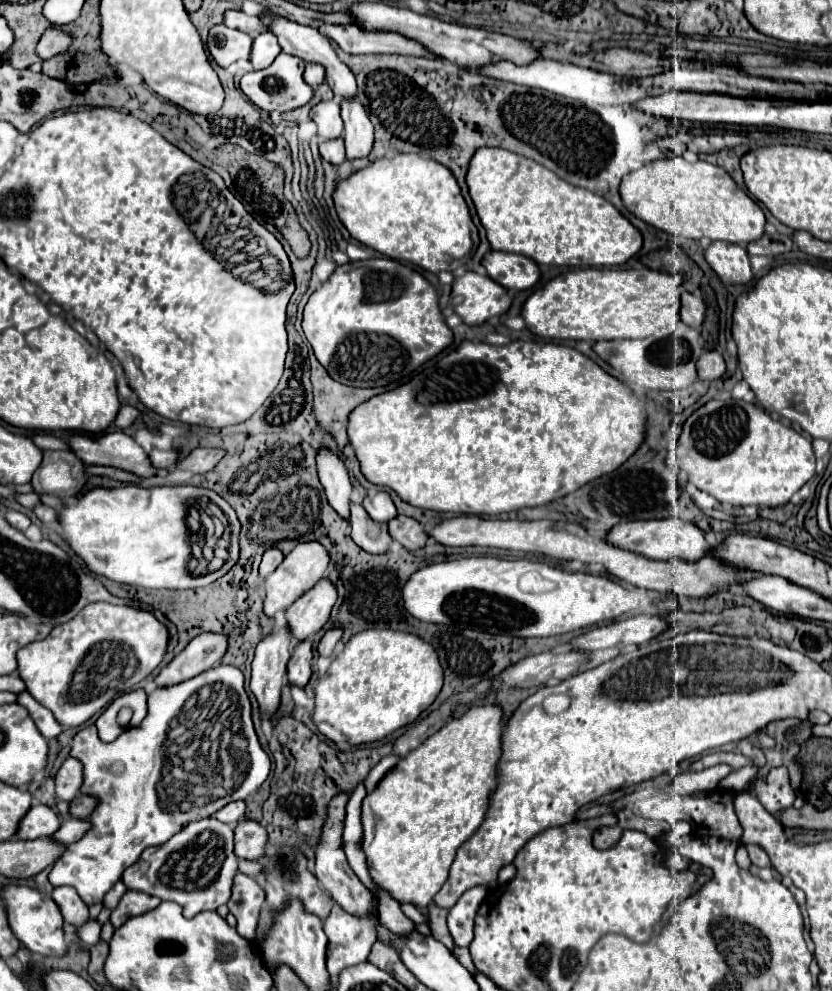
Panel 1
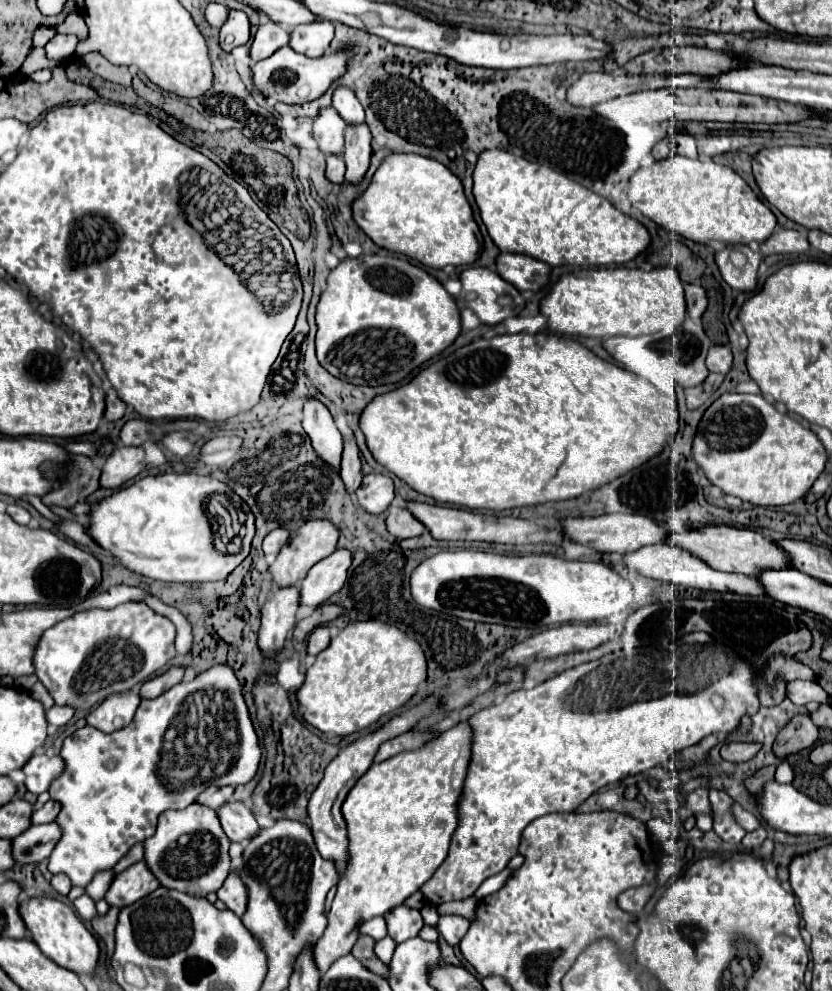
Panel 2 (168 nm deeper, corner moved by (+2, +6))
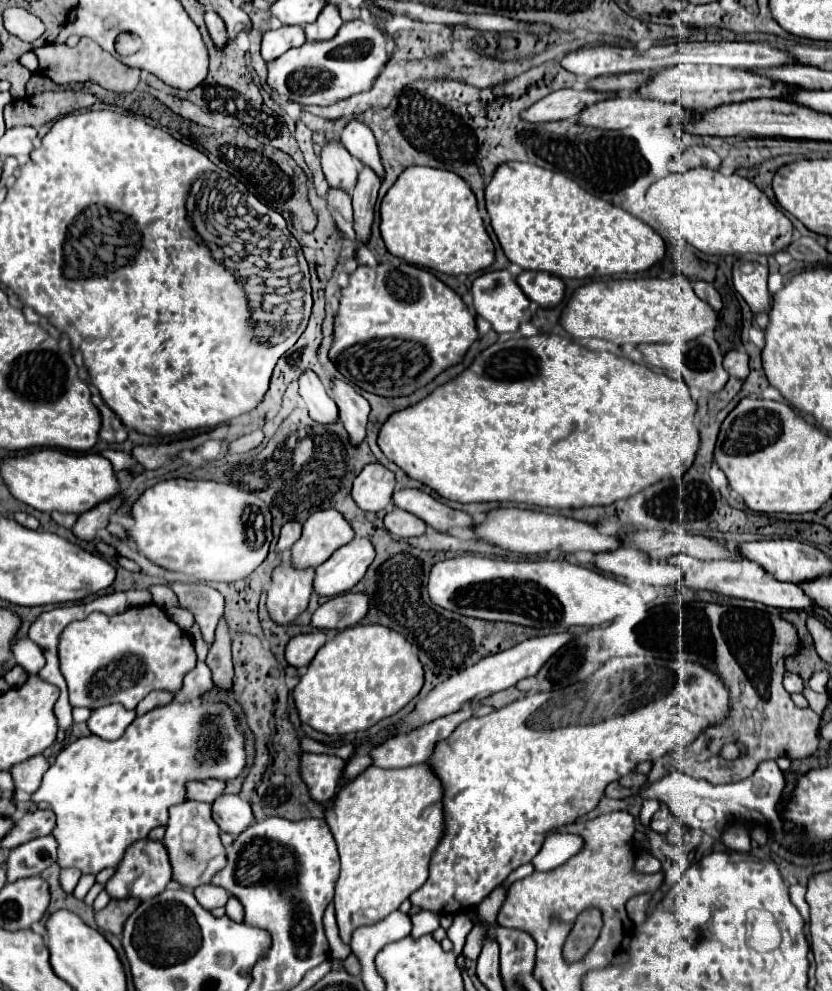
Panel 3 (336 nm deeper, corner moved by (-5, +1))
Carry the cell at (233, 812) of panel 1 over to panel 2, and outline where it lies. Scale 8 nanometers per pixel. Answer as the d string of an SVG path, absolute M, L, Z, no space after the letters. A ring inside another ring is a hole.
M225 786L225 788L205 788L205 792L201 792L201 796L197 796L197 802L207 804L209 808L217 810L221 804L225 804L227 800L231 800L233 796L233 786Z

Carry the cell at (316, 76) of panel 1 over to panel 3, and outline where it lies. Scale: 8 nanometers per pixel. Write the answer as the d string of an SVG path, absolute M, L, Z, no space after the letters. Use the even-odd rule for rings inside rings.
M330 3L328 9L324 9L324 13L320 13L320 17L314 23L308 23L304 27L304 31L308 41L330 41L332 37L336 37L340 27L342 27L342 19L338 15L338 9L336 5Z

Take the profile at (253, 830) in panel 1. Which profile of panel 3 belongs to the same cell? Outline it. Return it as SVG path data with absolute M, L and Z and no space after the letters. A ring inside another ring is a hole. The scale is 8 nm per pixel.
M228 793L220 795L218 801L214 801L212 817L216 819L218 827L230 835L240 835L244 833L244 829L248 829L248 825L254 823L250 803L244 801L240 795Z

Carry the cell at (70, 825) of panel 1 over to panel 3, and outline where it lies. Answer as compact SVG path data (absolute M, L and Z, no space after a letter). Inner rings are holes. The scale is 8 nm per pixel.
M52 835L38 837L24 845L14 847L6 861L8 881L12 883L22 877L40 875L56 861L56 853L58 853L58 841Z

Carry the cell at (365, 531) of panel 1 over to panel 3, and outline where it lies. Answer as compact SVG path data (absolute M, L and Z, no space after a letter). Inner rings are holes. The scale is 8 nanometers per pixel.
M342 379L332 381L332 393L340 409L340 421L350 435L350 443L358 447L366 439L366 421L368 421L370 405L360 393L356 393L354 385Z

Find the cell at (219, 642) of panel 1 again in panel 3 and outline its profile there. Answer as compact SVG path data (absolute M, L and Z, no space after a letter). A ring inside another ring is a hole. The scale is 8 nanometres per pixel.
M164 689L152 691L144 701L140 701L140 705L136 707L136 713L138 713L138 717L140 717L140 715L144 715L144 713L156 709L156 707L168 705L172 699L174 699L174 693L172 693L172 691L164 691Z

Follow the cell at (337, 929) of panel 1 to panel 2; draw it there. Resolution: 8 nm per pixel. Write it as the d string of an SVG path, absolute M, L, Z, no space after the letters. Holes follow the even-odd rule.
M459 722L419 750L373 764L351 788L341 806L349 832L349 862L327 914L327 930L313 950L319 972L351 952L363 920L403 904L447 858L451 834L457 828L457 800L469 766L469 750L469 726Z

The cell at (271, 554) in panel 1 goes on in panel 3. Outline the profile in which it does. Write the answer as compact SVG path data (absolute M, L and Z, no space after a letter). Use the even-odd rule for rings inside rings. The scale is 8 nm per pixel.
M290 521L282 527L280 531L280 539L278 539L278 545L276 545L276 551L278 553L286 553L294 543L296 539L300 537L300 531L302 531L302 525L296 523L296 521Z

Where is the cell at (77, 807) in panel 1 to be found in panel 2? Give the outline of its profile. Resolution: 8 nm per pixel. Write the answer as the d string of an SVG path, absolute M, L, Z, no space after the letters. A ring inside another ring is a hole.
M49 800L47 804L43 804L39 810L33 810L33 816L31 816L31 824L47 824L47 822L53 822L55 816L59 814L61 806L53 800Z

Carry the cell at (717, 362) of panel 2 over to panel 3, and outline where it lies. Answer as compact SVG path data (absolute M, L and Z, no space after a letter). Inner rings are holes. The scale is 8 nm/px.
M728 351L724 355L724 369L728 375L736 377L736 379L746 379L748 377L748 355L742 351Z

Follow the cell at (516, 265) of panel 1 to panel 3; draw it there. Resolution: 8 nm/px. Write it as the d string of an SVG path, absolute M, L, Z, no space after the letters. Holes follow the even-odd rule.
M522 271L516 277L520 289L524 289L526 297L540 307L554 307L564 297L564 283L560 277L544 271Z

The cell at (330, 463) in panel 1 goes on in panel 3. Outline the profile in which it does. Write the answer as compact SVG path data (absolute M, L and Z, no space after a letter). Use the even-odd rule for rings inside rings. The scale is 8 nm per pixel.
M304 373L300 377L300 395L314 421L322 425L332 425L338 421L338 407L328 397L326 385L314 373Z

